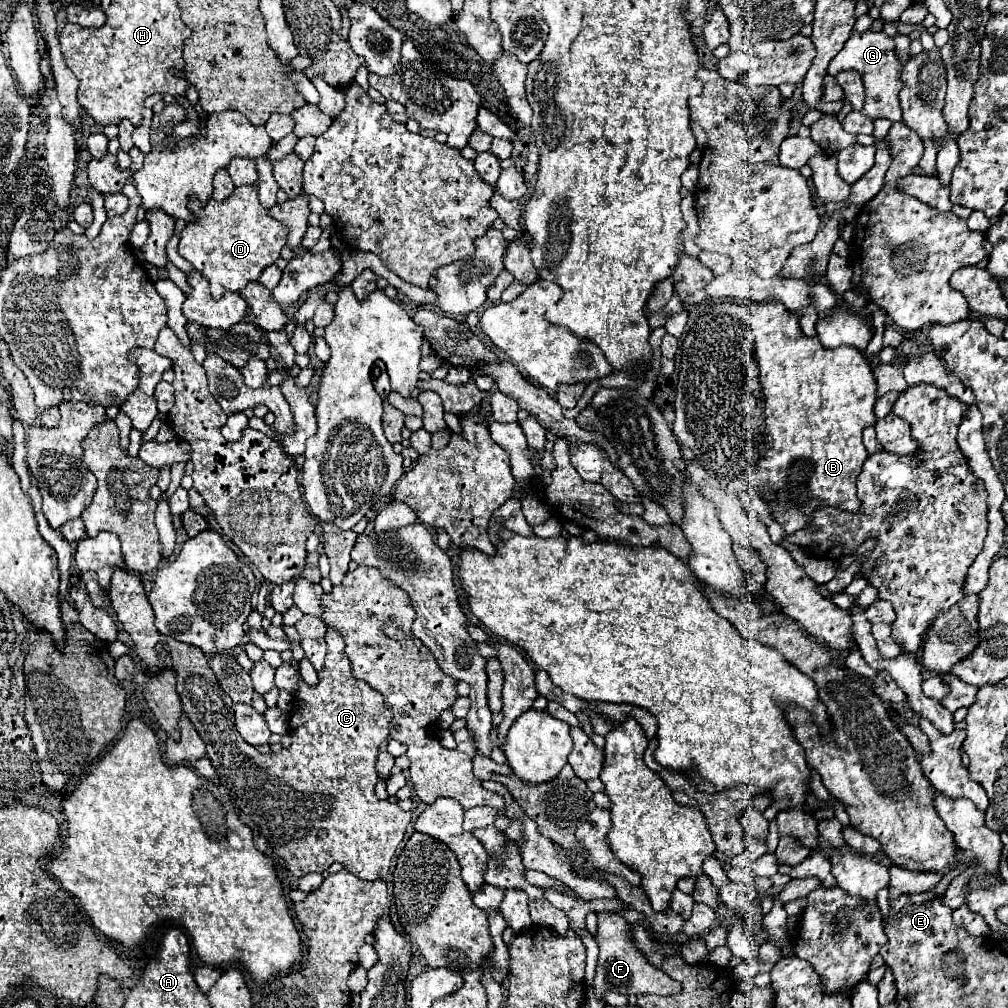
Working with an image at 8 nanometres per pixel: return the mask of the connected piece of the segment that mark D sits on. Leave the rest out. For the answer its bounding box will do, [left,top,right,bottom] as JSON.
[178,185,286,299]

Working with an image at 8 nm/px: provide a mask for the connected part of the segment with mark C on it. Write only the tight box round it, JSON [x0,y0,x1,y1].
[168,629,412,881]

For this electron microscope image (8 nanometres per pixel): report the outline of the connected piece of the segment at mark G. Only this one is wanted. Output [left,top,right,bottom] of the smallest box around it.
[827,29,902,121]

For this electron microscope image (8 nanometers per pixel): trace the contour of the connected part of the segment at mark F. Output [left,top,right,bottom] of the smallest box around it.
[594,913,682,999]

